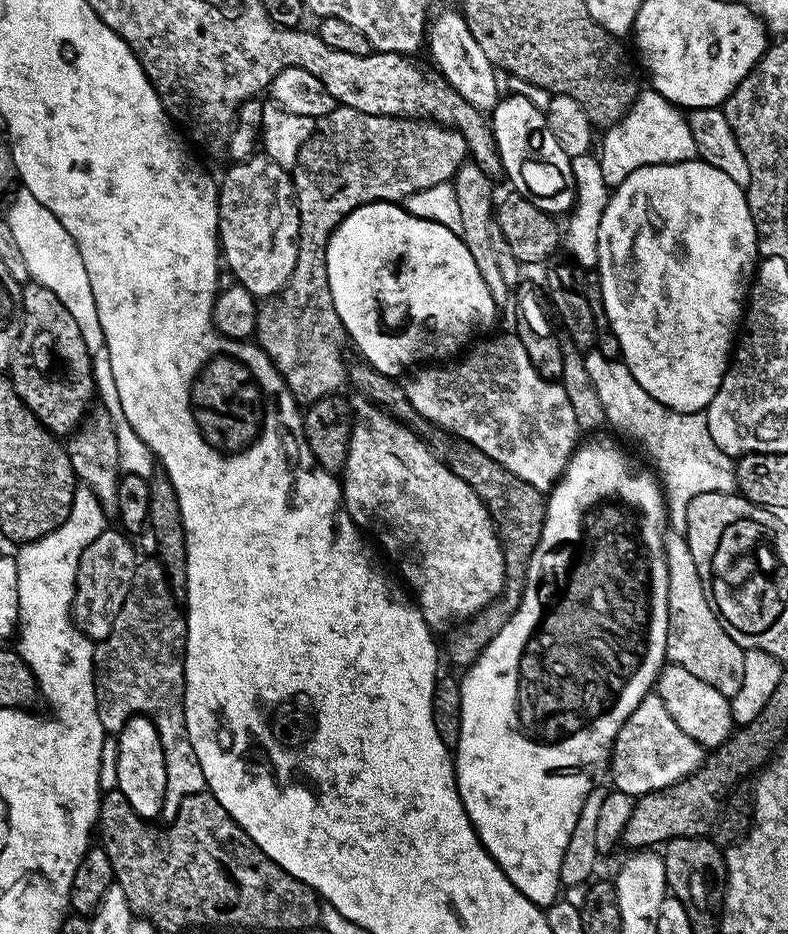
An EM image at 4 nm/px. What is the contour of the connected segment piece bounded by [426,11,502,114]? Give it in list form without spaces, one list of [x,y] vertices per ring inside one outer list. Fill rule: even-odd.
[[[440,12],[431,17],[426,24],[426,50],[432,54],[435,71],[443,76],[445,82],[454,86],[470,106],[488,114],[501,99],[500,84],[496,81],[498,69],[486,58],[482,46],[474,42],[474,34],[470,34],[470,26],[464,21],[463,15],[456,12]]]

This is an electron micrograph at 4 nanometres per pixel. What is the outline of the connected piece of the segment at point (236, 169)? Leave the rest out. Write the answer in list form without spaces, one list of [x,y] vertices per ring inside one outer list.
[[[254,154],[249,160],[242,160],[231,165],[232,169],[224,176],[224,181],[221,179],[218,184],[220,194],[220,205],[218,206],[218,214],[220,215],[220,230],[218,233],[218,243],[222,253],[223,263],[232,271],[232,280],[237,284],[241,284],[247,292],[257,298],[272,298],[289,287],[289,280],[292,271],[294,270],[295,259],[302,253],[302,248],[296,245],[296,239],[301,239],[300,227],[300,206],[296,199],[296,185],[292,183],[292,177],[289,169],[278,166],[276,162],[270,159],[266,154]]]

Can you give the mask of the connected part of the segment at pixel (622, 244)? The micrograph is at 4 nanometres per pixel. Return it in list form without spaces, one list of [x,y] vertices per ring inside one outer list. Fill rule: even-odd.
[[[697,158],[677,164],[642,166],[627,176],[609,195],[602,222],[598,226],[598,262],[595,271],[600,274],[602,302],[606,318],[618,338],[622,362],[628,367],[630,374],[634,374],[638,386],[642,386],[642,390],[650,394],[650,398],[679,412],[704,412],[707,409],[714,394],[718,394],[718,386],[722,386],[722,378],[728,369],[757,263],[756,227],[752,221],[745,189],[740,188],[738,182],[734,182],[726,174],[722,174],[722,170],[714,170],[714,166],[704,160]]]

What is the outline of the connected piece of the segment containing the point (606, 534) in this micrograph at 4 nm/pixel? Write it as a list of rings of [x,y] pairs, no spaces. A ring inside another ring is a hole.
[[[581,443],[577,447],[560,479],[547,493],[544,525],[540,527],[540,537],[528,559],[528,569],[524,571],[524,593],[520,596],[519,606],[511,609],[509,616],[512,617],[497,627],[495,638],[484,647],[483,654],[463,673],[460,680],[462,726],[458,742],[454,745],[454,767],[464,809],[480,843],[492,855],[506,878],[510,878],[515,888],[542,910],[556,903],[561,895],[562,854],[566,854],[570,834],[574,834],[574,825],[578,822],[578,814],[582,814],[586,798],[609,771],[612,743],[616,741],[618,730],[626,718],[634,714],[638,702],[642,702],[642,698],[653,691],[656,677],[666,663],[668,579],[664,533],[670,521],[668,506],[664,503],[664,489],[660,487],[659,479],[651,471],[648,472],[640,472],[639,466],[622,449],[612,444]]]

